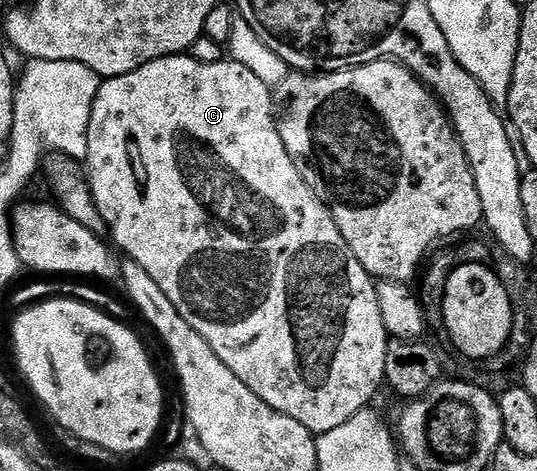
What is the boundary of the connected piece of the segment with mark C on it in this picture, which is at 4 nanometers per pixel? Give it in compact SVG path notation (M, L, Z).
M187 53L172 54L168 58L142 64L142 68L126 76L103 79L90 112L86 177L107 233L112 233L115 249L121 255L128 254L124 256L150 272L154 284L166 292L170 304L178 308L186 324L190 324L190 328L194 328L194 332L210 344L218 360L222 360L222 364L226 364L226 368L230 368L230 372L234 372L234 376L238 376L238 380L242 380L242 384L246 384L258 400L290 416L290 420L298 420L311 434L319 436L346 424L346 420L371 403L368 401L379 392L380 386L382 390L390 336L386 332L386 324L382 324L376 282L366 268L358 264L354 252L350 252L342 232L336 227L331 210L308 187L294 160L290 160L286 144L282 144L277 115L272 115L272 94L270 87L262 84L250 68L242 68L242 64L231 60L202 64Z

